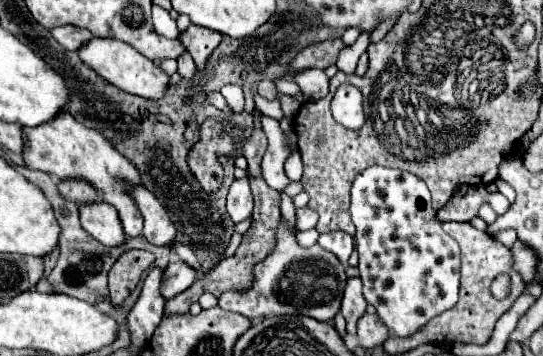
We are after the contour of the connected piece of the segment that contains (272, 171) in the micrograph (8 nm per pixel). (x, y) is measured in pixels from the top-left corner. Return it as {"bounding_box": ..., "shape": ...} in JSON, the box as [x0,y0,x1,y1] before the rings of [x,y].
{"bounding_box":[260,114,296,192],"shape":[[[264,114],[260,115],[260,122],[268,139],[268,150],[262,160],[262,174],[270,188],[276,188],[278,192],[282,192],[288,186],[288,178],[284,174],[284,162],[288,158],[286,142],[288,140],[296,142],[296,134],[292,132],[290,138],[286,138],[284,132],[280,130],[280,124]]]}

